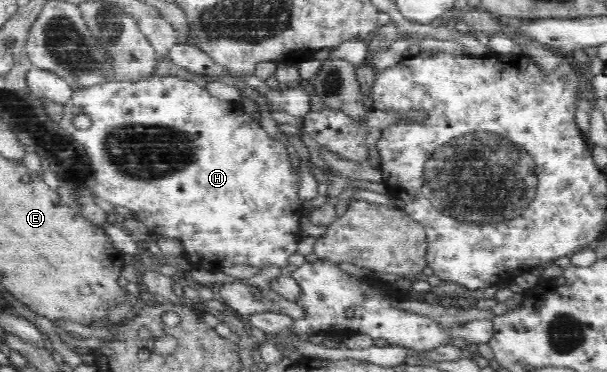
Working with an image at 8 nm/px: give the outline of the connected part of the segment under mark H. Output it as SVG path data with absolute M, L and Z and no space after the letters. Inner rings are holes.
M152 74L150 77L138 80L108 81L88 88L76 89L73 95L65 102L63 115L58 122L65 132L70 134L72 140L78 142L86 149L90 157L91 167L94 169L95 194L113 204L122 213L132 215L135 220L147 226L148 234L156 234L156 237L166 236L180 240L183 245L183 260L189 267L206 269L207 271L223 271L228 266L247 265L262 270L268 266L286 267L288 258L297 252L298 242L302 238L300 218L304 215L304 209L299 197L300 176L298 170L292 168L289 152L286 152L284 143L271 138L266 129L255 121L242 108L234 108L232 102L216 99L206 92L206 88L200 88L191 80L180 80L180 76L159 76ZM78 114L90 116L91 126L87 129L75 129L71 121Z

